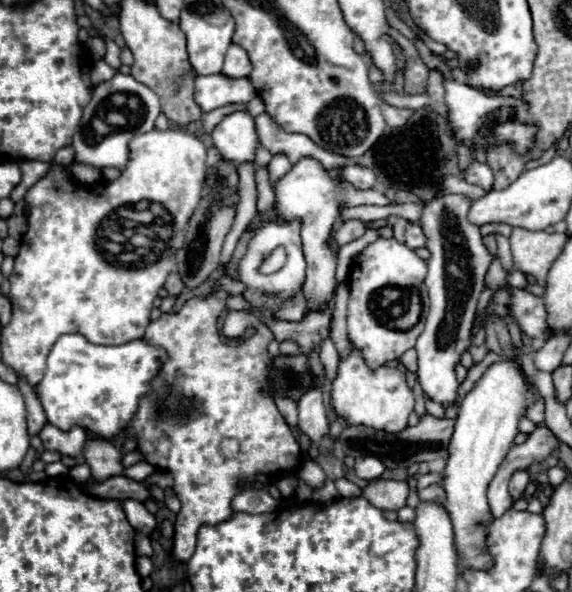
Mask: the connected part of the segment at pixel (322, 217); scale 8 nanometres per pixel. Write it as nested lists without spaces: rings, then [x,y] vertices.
[[[302,158],[298,164],[292,166],[292,170],[276,184],[276,206],[278,206],[278,218],[300,218],[302,220],[302,244],[304,244],[304,256],[306,256],[306,282],[304,282],[304,298],[310,310],[320,310],[324,304],[330,304],[334,298],[334,290],[338,286],[336,282],[336,252],[332,250],[330,232],[332,224],[338,220],[338,202],[330,198],[330,192],[334,190],[334,182],[330,174],[316,162],[314,158]]]

